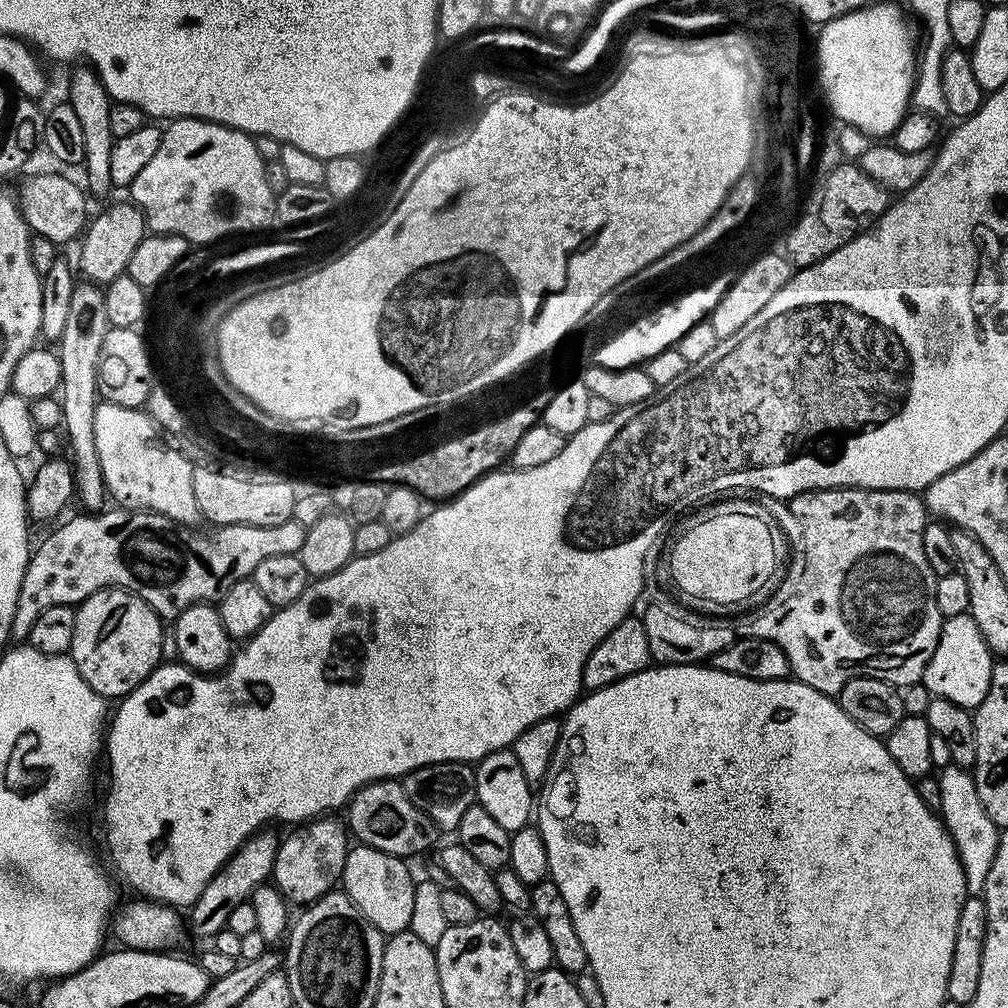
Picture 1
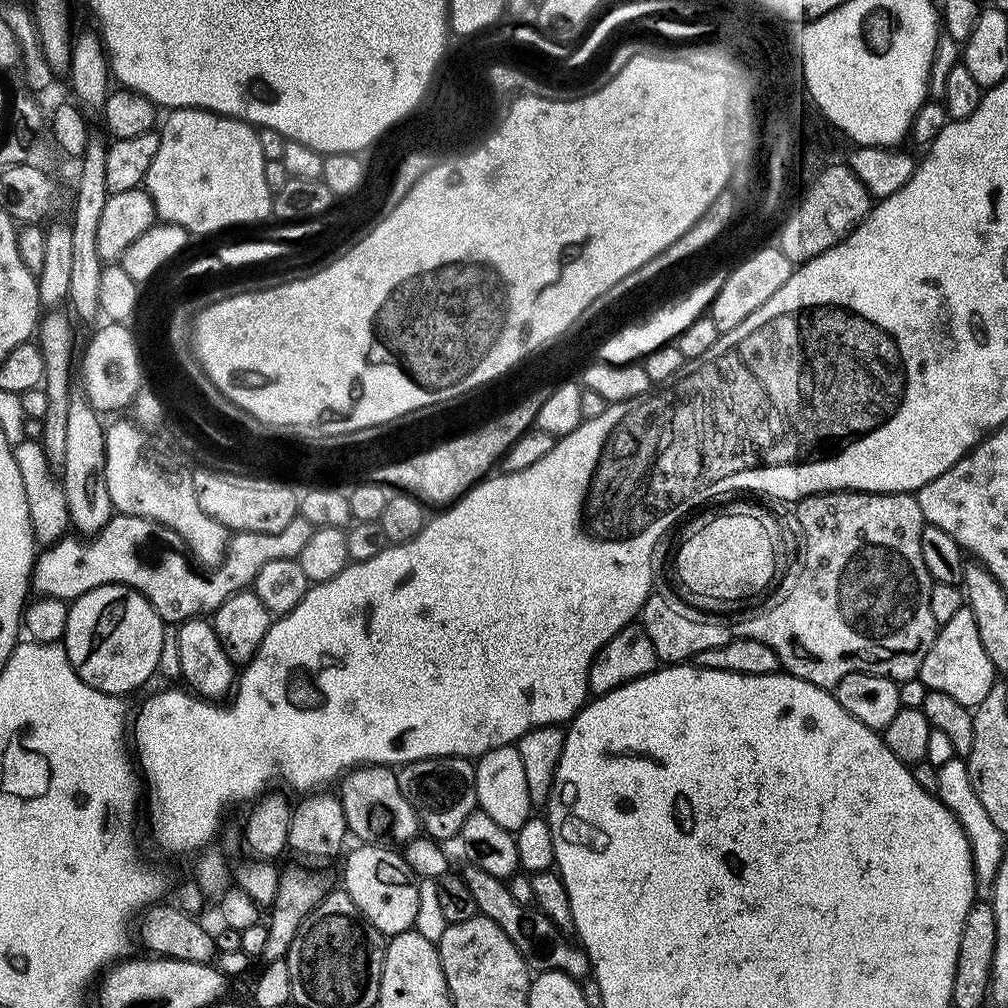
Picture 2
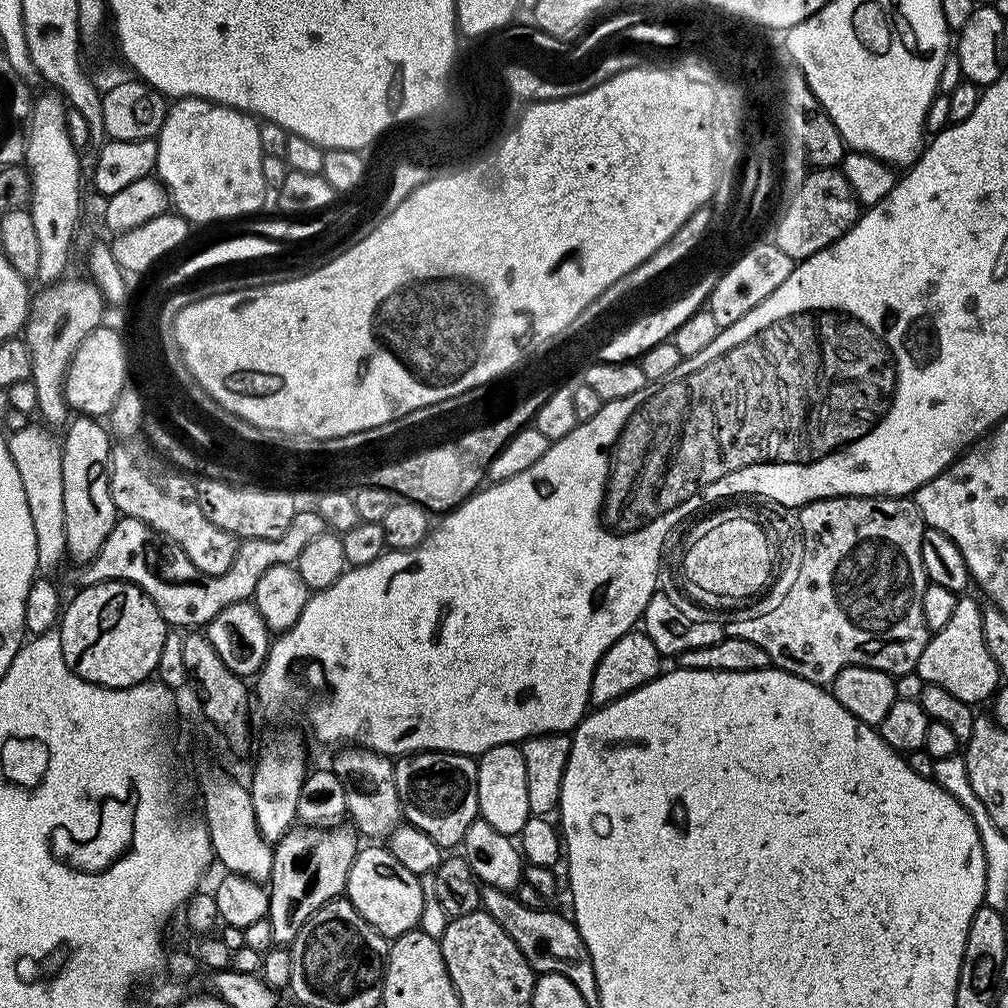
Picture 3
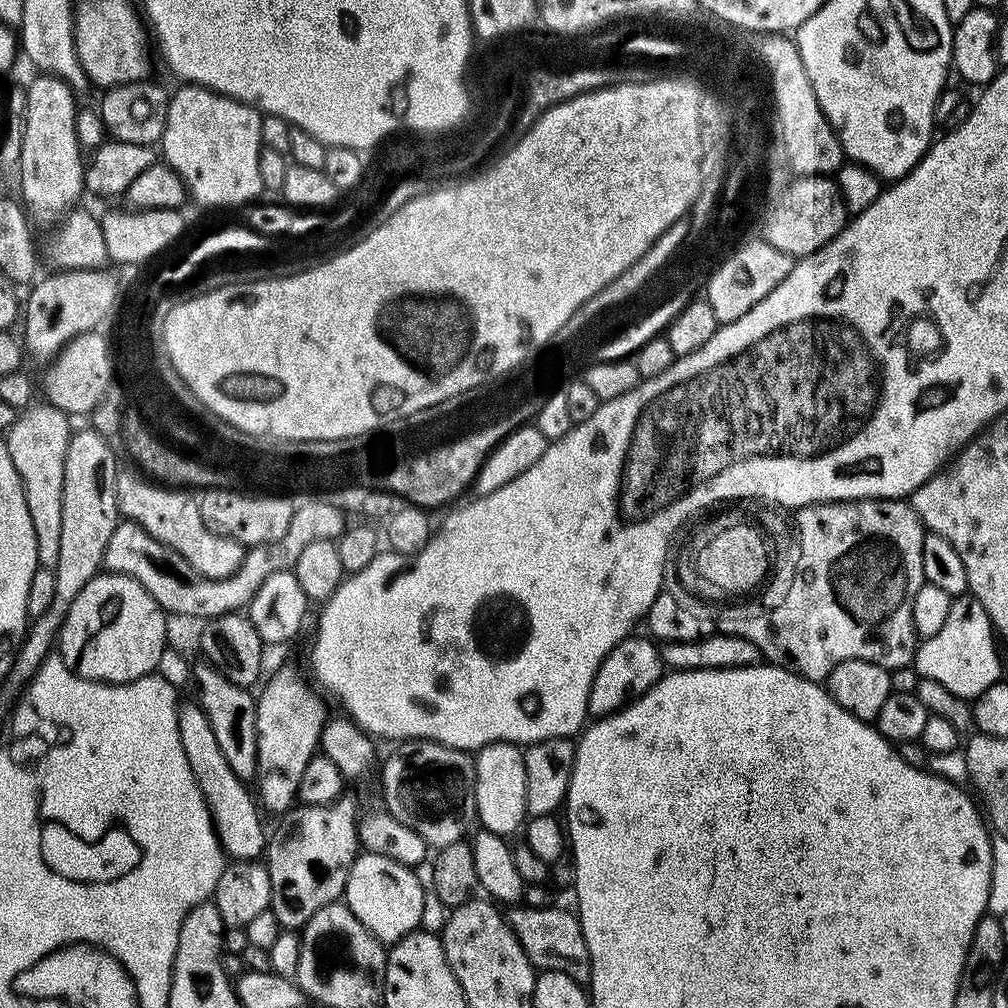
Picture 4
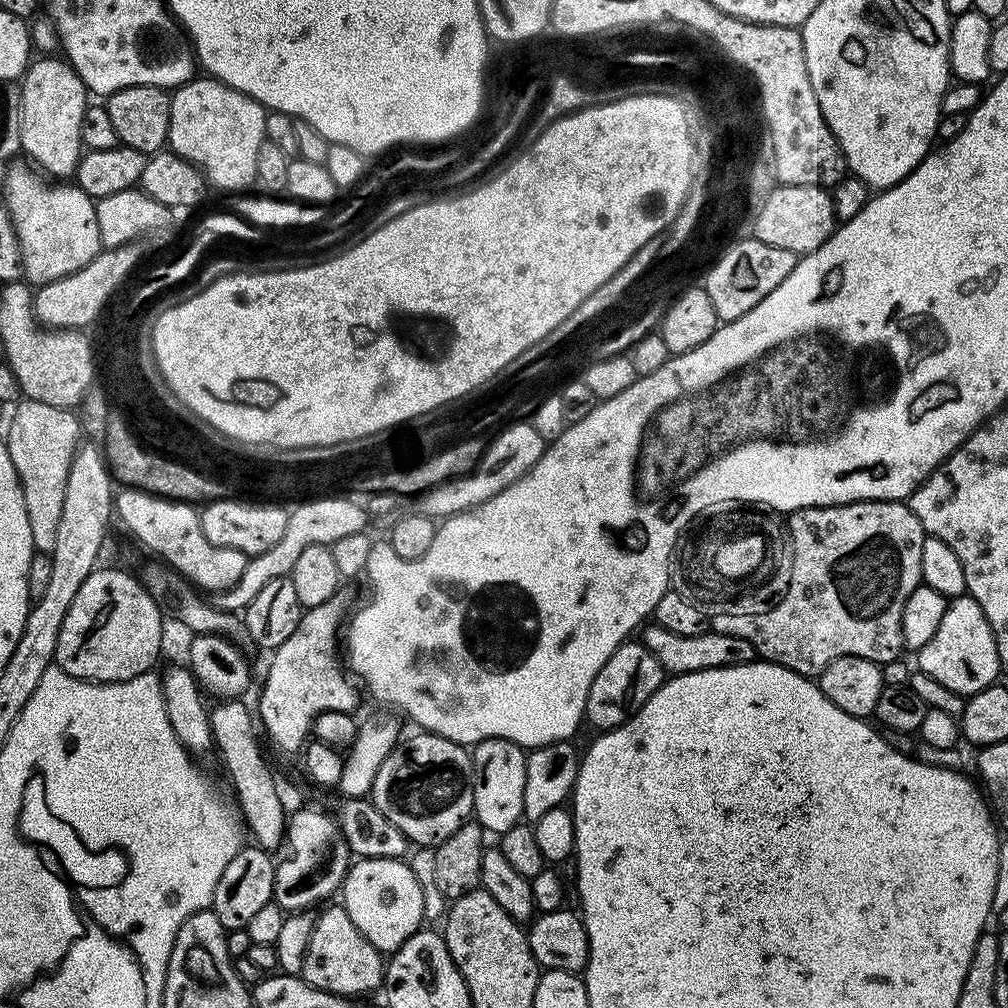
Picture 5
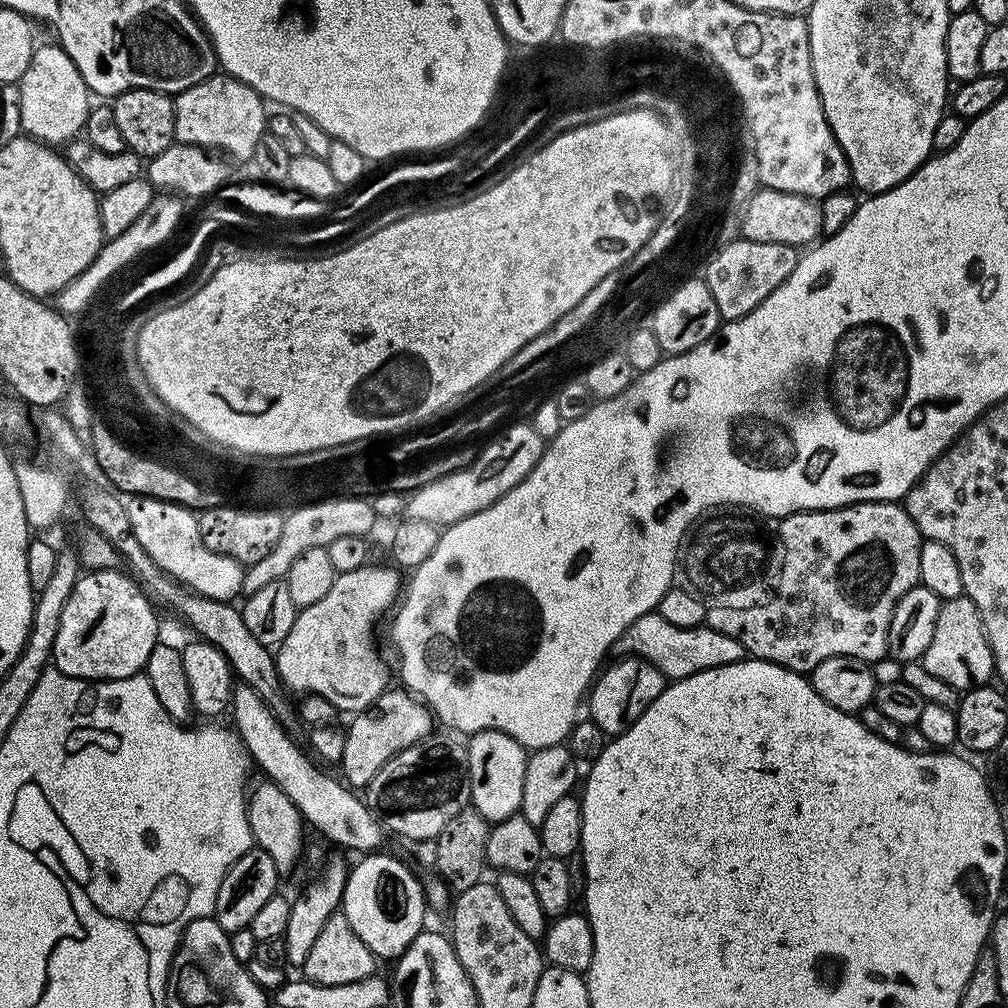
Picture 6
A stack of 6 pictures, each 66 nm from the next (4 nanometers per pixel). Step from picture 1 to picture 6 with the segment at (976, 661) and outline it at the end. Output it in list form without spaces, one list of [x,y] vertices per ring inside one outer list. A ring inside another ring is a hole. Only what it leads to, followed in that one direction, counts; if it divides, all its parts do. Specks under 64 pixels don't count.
[[[962,595],[941,603],[938,622],[934,622],[934,638],[930,638],[930,646],[926,646],[922,662],[930,674],[942,678],[942,682],[954,686],[962,694],[993,683],[996,667],[990,642],[986,638],[978,606],[974,606],[970,597]]]

